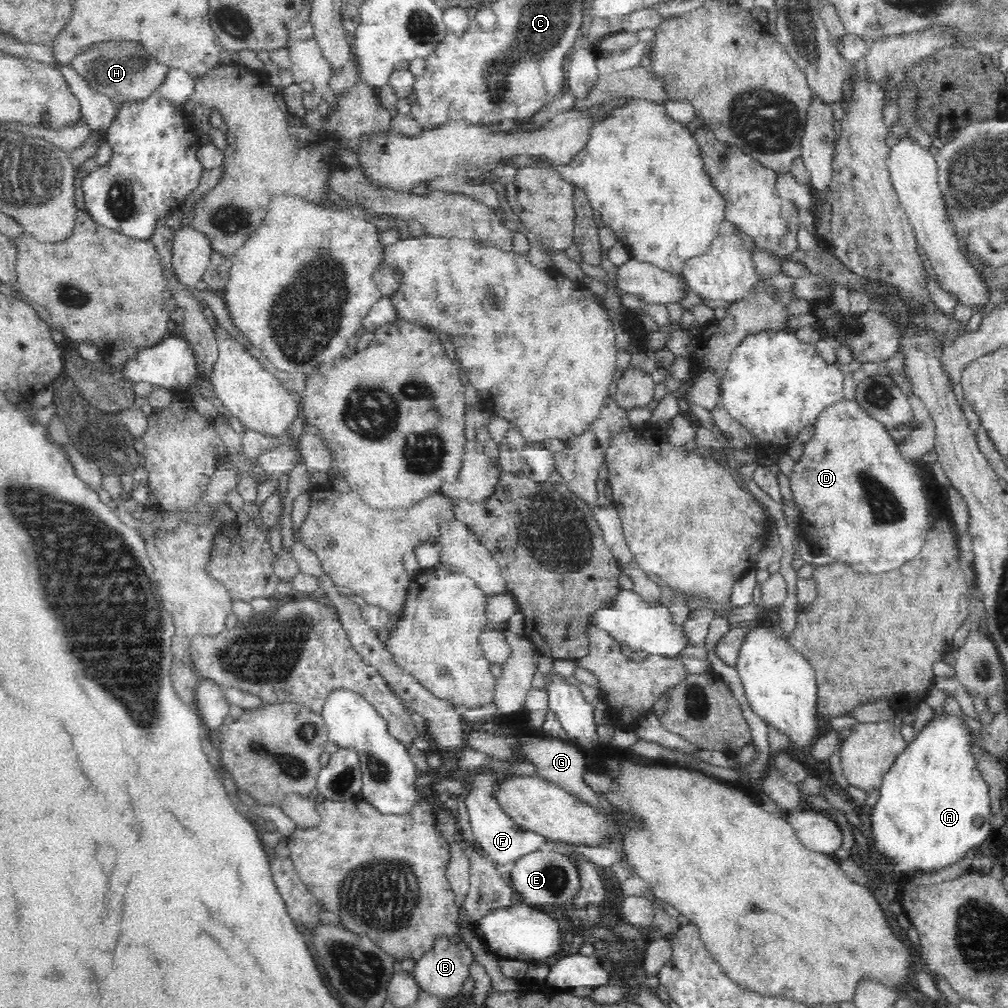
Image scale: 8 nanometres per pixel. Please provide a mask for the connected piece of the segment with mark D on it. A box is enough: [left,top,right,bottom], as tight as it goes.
[790,399,930,574]

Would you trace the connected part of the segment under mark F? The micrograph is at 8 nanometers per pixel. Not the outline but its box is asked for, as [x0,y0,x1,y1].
[466,769,548,866]

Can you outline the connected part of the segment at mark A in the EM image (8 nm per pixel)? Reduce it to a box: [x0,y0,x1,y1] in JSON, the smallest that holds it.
[870,714,990,883]

